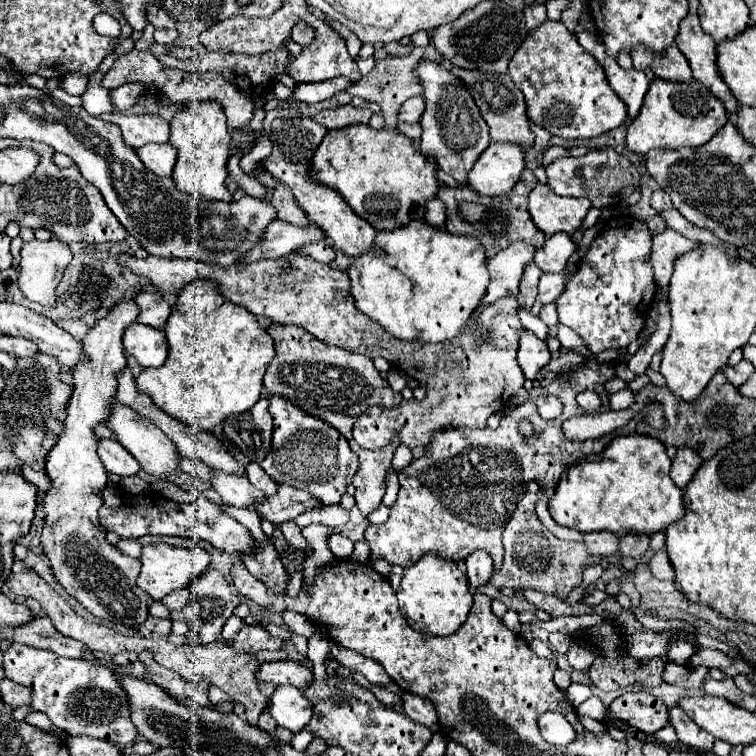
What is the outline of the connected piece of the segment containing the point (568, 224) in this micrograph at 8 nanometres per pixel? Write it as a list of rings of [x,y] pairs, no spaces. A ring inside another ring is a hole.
[[[536,185],[530,193],[530,215],[536,227],[552,237],[554,233],[576,233],[592,207],[588,199],[560,197],[548,185]]]

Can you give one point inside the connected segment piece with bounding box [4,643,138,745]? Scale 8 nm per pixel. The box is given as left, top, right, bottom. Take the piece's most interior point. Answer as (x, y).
(56, 682)

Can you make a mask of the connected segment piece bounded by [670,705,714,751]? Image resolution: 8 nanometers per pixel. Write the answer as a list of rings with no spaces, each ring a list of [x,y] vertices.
[[[678,705],[674,709],[670,709],[670,725],[676,729],[680,743],[700,749],[700,751],[712,749],[714,737],[710,733],[706,733],[704,729],[700,729],[684,711],[680,711]]]

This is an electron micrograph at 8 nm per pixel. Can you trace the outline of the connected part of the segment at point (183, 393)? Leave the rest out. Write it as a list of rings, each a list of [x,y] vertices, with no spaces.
[[[194,279],[184,287],[164,327],[164,335],[168,341],[166,363],[158,369],[144,369],[136,377],[138,389],[148,393],[162,411],[166,411],[174,419],[180,419],[210,431],[216,423],[224,421],[226,417],[248,411],[260,399],[262,387],[264,387],[262,377],[274,357],[274,341],[266,333],[266,329],[258,325],[256,317],[248,313],[244,307],[230,303],[218,291],[218,285],[214,281]]]

